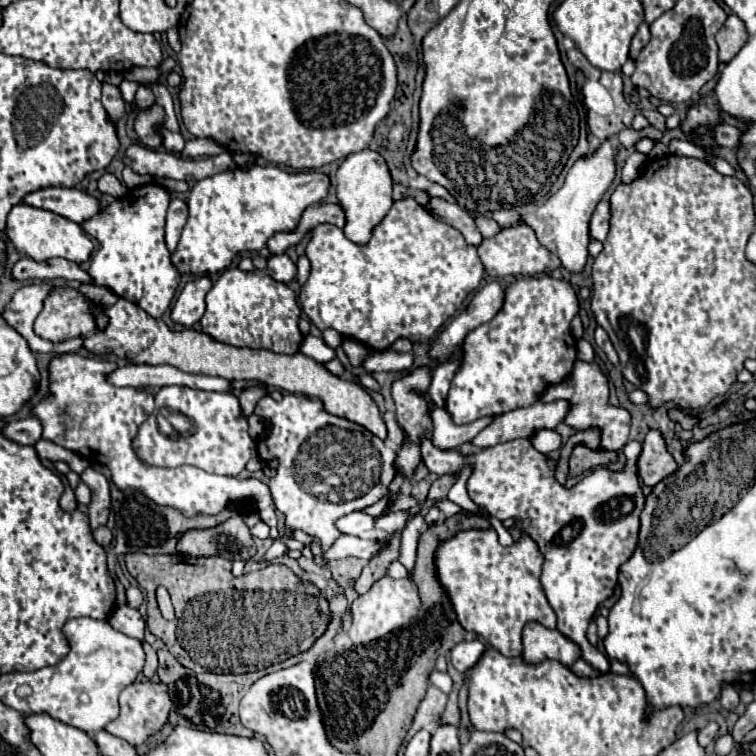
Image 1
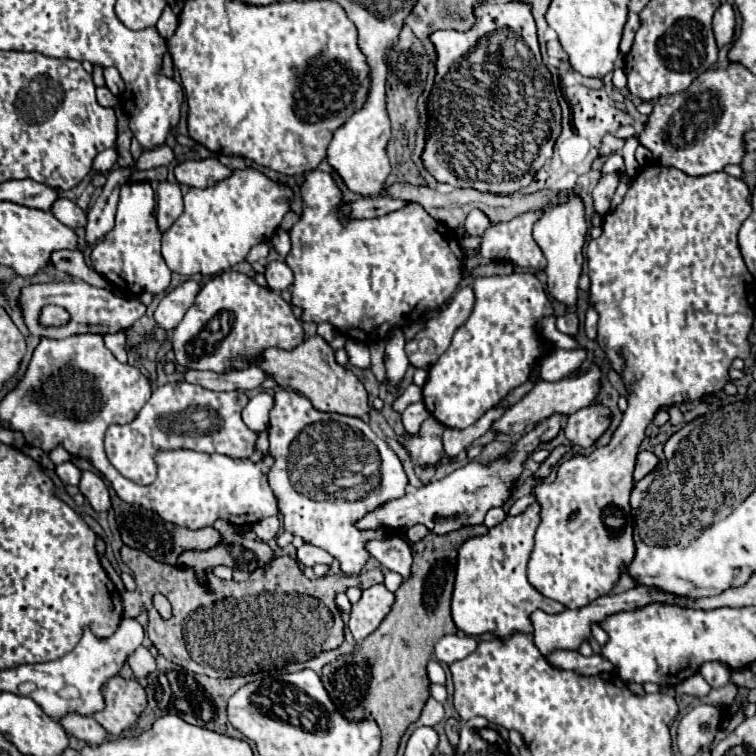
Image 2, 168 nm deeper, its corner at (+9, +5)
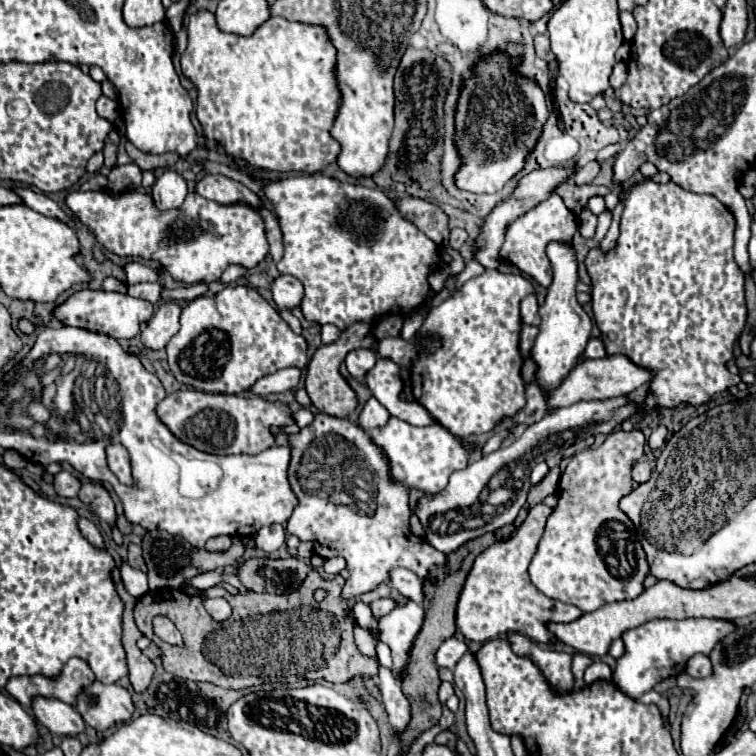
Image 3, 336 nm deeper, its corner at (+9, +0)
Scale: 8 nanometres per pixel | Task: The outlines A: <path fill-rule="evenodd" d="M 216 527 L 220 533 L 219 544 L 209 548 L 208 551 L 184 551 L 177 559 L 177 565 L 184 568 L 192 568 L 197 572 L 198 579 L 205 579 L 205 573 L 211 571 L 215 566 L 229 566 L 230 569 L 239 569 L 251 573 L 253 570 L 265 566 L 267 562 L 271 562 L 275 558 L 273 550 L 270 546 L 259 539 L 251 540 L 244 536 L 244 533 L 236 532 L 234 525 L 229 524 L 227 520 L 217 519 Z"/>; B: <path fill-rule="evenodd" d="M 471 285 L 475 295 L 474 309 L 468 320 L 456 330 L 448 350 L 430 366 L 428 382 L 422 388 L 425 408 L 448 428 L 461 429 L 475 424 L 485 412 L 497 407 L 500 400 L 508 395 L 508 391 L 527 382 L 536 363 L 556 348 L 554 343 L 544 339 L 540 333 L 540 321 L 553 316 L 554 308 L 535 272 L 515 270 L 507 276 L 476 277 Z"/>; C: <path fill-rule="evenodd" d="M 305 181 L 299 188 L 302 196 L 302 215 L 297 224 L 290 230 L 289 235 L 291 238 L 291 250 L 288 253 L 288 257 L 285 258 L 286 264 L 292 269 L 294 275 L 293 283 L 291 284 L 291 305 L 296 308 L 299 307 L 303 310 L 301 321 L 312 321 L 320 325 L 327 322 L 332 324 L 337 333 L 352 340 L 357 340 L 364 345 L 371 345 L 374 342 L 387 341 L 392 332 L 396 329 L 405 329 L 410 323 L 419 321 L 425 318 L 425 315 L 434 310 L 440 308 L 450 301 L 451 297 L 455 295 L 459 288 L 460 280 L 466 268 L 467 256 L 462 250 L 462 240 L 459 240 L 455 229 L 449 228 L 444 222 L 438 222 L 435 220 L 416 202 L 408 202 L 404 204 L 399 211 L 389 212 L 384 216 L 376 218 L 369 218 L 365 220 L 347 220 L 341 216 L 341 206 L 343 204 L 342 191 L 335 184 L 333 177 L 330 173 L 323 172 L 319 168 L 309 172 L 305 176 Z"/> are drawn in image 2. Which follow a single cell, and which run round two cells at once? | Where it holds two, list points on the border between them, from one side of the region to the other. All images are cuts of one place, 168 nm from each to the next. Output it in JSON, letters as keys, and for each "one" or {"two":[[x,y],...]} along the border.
{"A":"one","B":"one","C":"one"}

